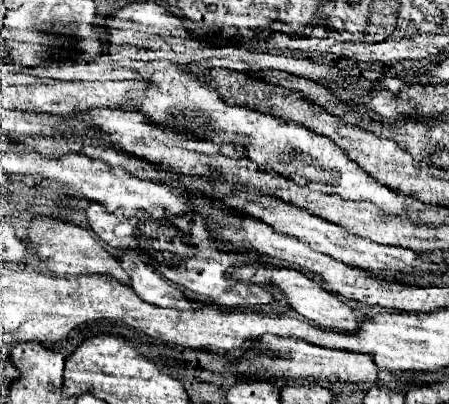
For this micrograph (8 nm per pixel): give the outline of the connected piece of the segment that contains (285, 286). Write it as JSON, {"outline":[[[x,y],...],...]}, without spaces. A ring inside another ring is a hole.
{"outline":[[[259,266],[257,272],[251,278],[253,284],[271,284],[275,288],[279,288],[279,292],[283,296],[287,296],[287,304],[299,312],[301,316],[305,316],[309,322],[315,322],[315,326],[323,326],[323,328],[331,328],[331,330],[343,330],[343,332],[353,332],[359,324],[357,314],[353,312],[353,308],[349,308],[341,298],[337,298],[333,292],[325,292],[321,290],[321,284],[315,282],[315,278],[305,276],[299,270],[293,268],[275,268],[275,266]]]}

